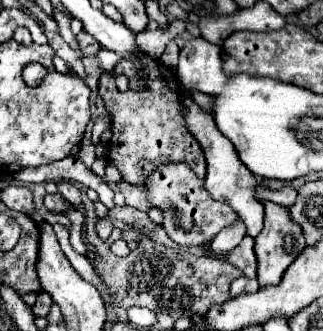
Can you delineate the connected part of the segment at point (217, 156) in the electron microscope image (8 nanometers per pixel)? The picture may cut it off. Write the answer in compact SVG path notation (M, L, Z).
M181 89L183 97L181 103L185 107L185 121L189 125L189 131L195 133L205 157L207 157L207 177L205 177L205 189L207 193L221 203L227 203L229 207L233 207L233 211L239 215L239 219L245 223L247 227L247 235L249 237L257 237L257 233L263 229L263 203L257 201L255 197L255 187L257 187L257 179L253 173L249 173L249 169L241 163L241 159L237 157L237 151L233 149L233 143L219 133L217 125L213 125L215 121L203 113L203 109Z

